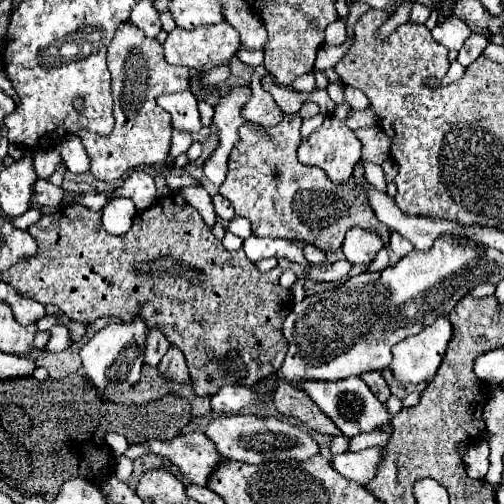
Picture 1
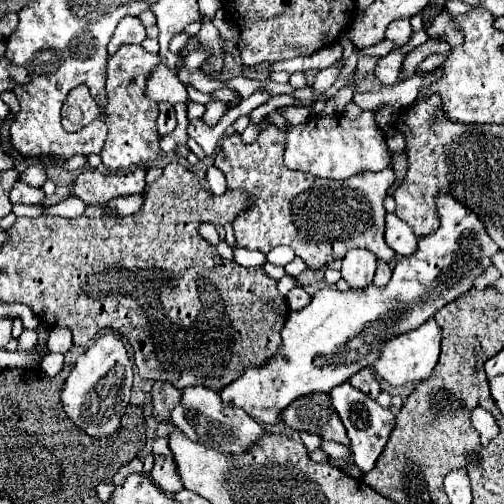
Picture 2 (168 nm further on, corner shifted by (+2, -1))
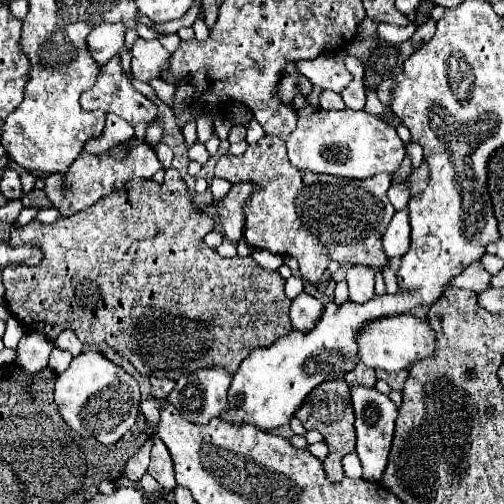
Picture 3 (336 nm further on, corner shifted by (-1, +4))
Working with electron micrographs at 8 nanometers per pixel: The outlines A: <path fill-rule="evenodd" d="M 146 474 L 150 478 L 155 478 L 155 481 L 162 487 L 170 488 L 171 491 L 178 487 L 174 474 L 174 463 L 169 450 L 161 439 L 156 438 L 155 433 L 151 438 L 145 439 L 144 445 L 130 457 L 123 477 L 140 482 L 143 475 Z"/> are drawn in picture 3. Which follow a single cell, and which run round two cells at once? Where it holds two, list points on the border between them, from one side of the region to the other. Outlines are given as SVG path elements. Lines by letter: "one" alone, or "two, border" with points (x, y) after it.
A: two, border (155, 438), (151, 443), (147, 473)

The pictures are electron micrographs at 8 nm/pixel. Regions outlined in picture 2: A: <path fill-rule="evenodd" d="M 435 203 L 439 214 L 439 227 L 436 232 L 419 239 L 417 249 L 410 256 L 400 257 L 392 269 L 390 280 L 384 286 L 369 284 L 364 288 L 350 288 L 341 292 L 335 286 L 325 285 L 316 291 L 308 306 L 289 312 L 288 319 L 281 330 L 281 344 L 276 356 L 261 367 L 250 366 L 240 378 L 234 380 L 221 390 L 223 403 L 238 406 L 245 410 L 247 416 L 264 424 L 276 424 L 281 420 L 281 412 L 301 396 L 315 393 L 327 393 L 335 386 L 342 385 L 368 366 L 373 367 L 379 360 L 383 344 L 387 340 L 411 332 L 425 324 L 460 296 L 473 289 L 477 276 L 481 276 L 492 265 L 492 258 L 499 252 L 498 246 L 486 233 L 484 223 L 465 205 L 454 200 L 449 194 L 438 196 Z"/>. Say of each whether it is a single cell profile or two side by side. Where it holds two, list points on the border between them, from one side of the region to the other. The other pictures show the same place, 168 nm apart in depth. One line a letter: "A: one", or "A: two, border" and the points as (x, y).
A: one

